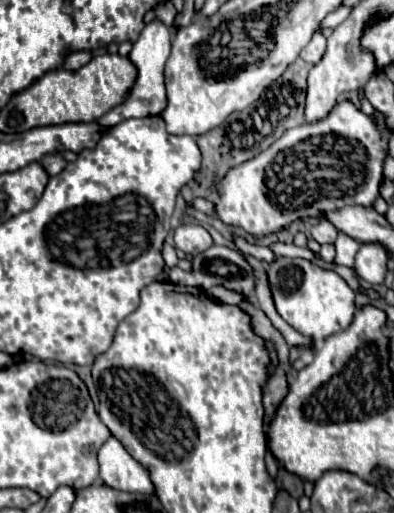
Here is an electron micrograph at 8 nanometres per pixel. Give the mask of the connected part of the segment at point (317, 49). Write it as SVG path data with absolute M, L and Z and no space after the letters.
M317 31L317 33L313 35L313 39L303 47L303 51L301 51L301 59L307 61L307 63L313 63L313 65L315 65L317 61L321 61L323 53L325 53L325 37Z

